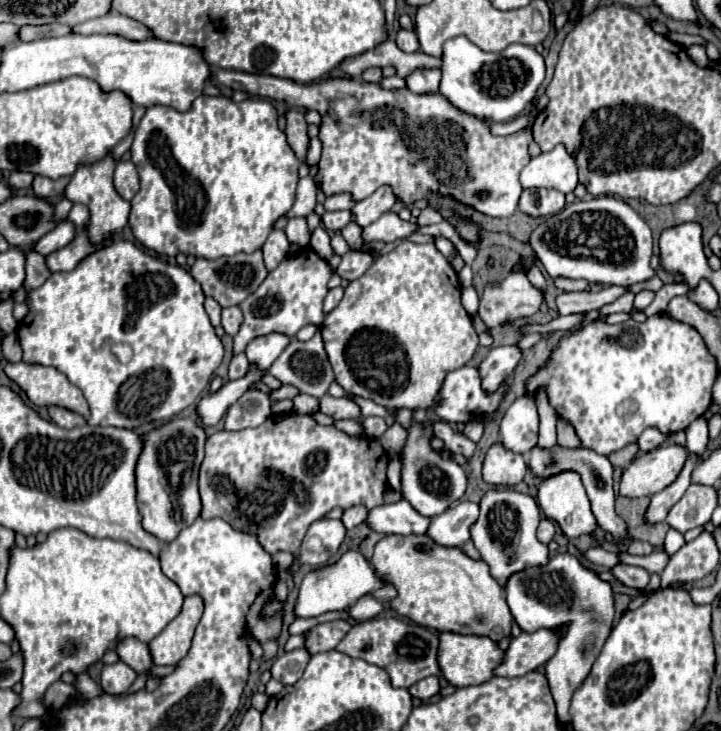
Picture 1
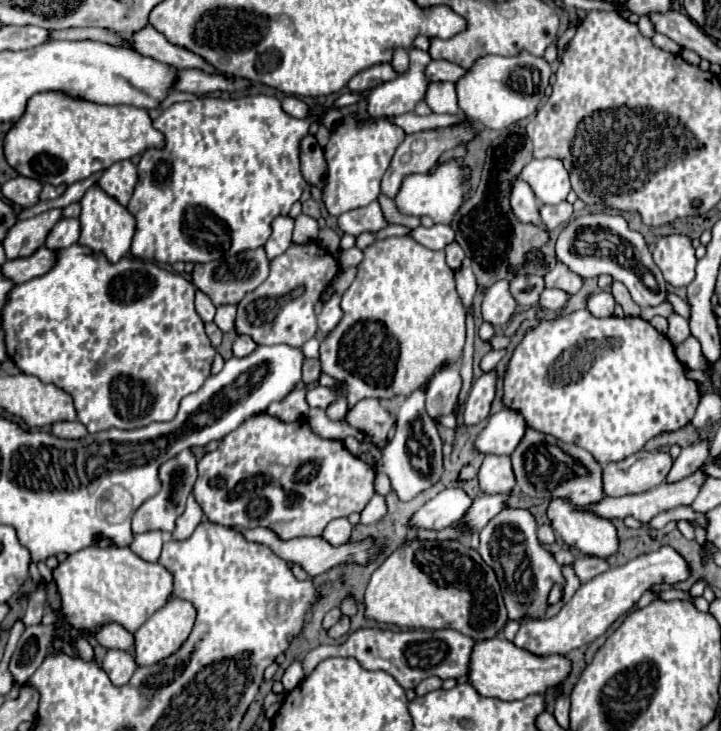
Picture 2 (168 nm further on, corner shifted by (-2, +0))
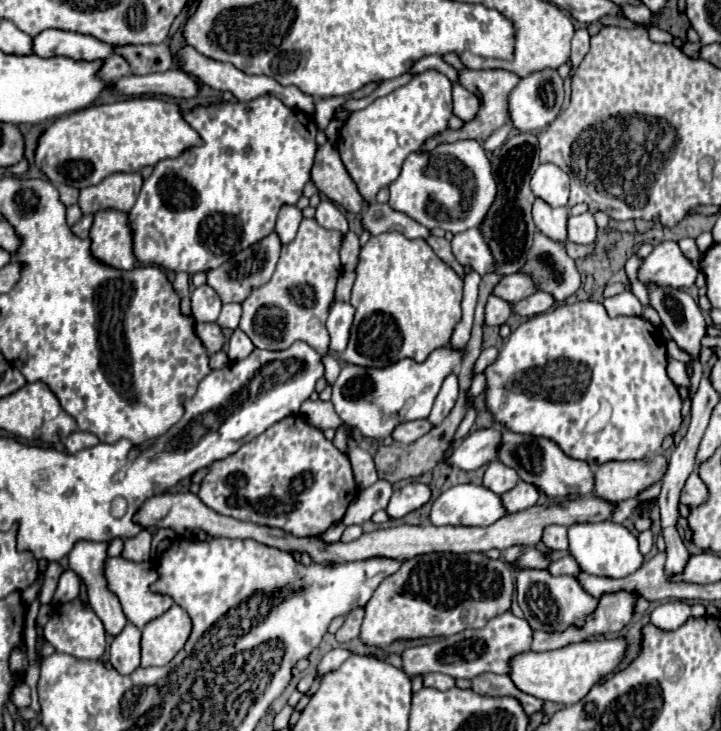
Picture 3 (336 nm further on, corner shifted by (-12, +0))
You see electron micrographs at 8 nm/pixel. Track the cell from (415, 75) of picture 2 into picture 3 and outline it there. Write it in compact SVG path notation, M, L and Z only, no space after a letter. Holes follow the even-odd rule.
M426 70L406 86L376 98L364 110L356 110L340 130L338 152L360 194L372 202L380 188L396 180L410 152L420 150L428 138L448 130L450 116L452 82L436 70Z

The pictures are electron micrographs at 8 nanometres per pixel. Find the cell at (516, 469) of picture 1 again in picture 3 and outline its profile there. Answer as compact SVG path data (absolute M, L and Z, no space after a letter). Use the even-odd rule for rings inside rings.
M492 460L484 472L484 486L496 494L504 494L508 490L512 490L516 484L518 484L518 476L512 468L504 466L502 462L498 460Z

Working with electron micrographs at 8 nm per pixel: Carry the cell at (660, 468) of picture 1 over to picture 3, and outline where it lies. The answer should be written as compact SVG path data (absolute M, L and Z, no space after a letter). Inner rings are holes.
M662 454L630 462L612 460L596 468L594 494L606 502L622 502L634 498L644 488L660 480L666 472L666 466L668 460Z

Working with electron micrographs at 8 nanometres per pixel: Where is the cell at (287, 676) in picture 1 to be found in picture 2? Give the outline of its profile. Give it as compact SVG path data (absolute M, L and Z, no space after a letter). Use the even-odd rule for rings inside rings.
M296 660L296 662L292 662L292 664L284 670L284 674L282 674L282 686L284 686L284 692L294 690L302 680L304 680L304 668L302 668L302 662Z

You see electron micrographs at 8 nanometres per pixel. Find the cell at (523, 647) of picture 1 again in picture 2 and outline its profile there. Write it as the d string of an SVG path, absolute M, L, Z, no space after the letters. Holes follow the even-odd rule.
M662 546L650 554L638 556L632 562L612 568L594 580L580 586L580 590L572 596L568 604L562 606L562 610L552 618L540 618L534 622L526 622L520 626L514 644L526 652L532 652L536 656L554 656L554 654L568 654L570 650L582 648L596 640L600 634L604 634L624 612L628 612L638 598L654 588L656 584L668 582L676 584L680 580L686 580L690 576L688 564L684 558L670 546Z

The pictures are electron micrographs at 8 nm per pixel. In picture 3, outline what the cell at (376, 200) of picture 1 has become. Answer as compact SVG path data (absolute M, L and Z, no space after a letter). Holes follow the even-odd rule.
M468 68L462 70L460 84L480 98L482 106L480 106L478 116L474 120L466 122L462 130L446 130L446 132L430 138L420 150L432 150L440 142L454 142L460 138L474 138L478 142L484 142L496 128L500 128L508 120L508 92L512 92L512 88L516 88L518 82L520 82L520 76L516 76L512 72L504 72L504 70L468 70Z

